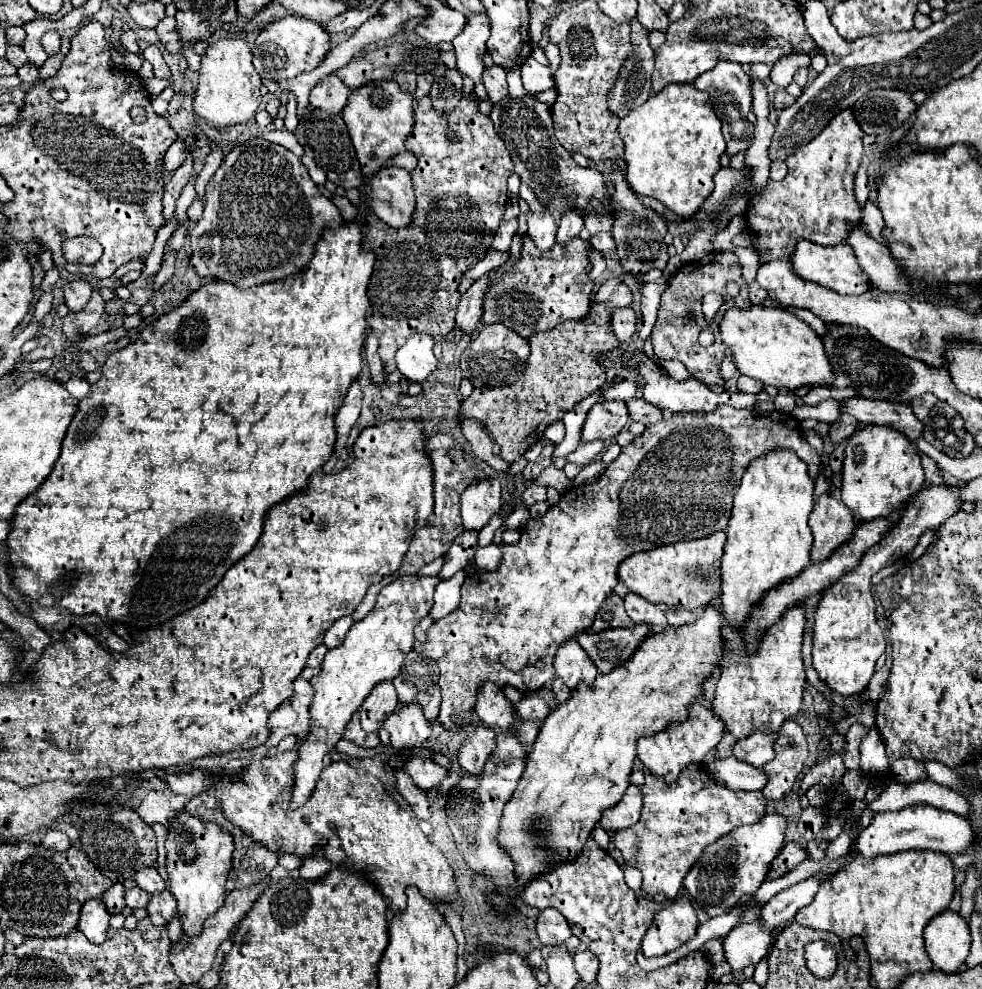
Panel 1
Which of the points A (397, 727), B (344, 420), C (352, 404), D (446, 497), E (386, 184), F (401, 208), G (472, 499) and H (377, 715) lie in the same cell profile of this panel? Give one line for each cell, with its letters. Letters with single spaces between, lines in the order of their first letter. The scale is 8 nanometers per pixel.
A
B C
D
E F
G
H

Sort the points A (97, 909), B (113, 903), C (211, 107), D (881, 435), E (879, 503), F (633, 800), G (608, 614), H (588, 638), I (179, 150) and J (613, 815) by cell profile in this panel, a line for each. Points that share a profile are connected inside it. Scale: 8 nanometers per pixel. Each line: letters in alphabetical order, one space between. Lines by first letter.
A
B
C
D E
F J
G
H
I

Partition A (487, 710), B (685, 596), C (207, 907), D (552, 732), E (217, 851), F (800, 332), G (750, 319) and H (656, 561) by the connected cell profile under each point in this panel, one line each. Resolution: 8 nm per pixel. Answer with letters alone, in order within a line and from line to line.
A
B H
C E
D
F G

